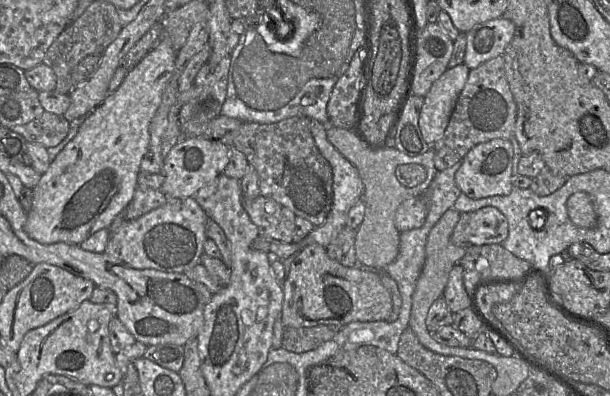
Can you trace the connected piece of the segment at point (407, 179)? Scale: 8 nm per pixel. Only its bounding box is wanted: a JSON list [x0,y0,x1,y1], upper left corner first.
[324,124,438,272]

